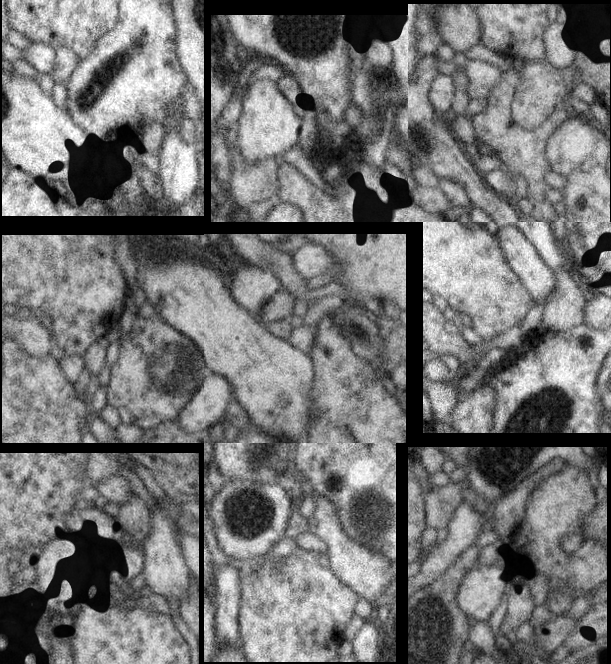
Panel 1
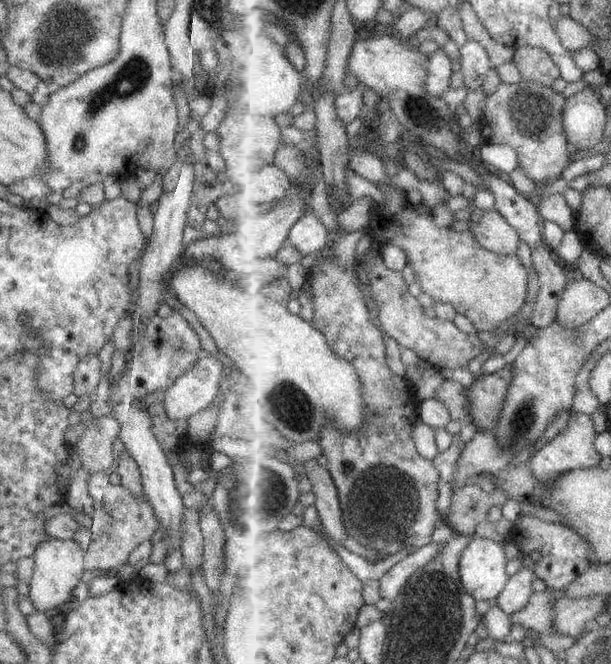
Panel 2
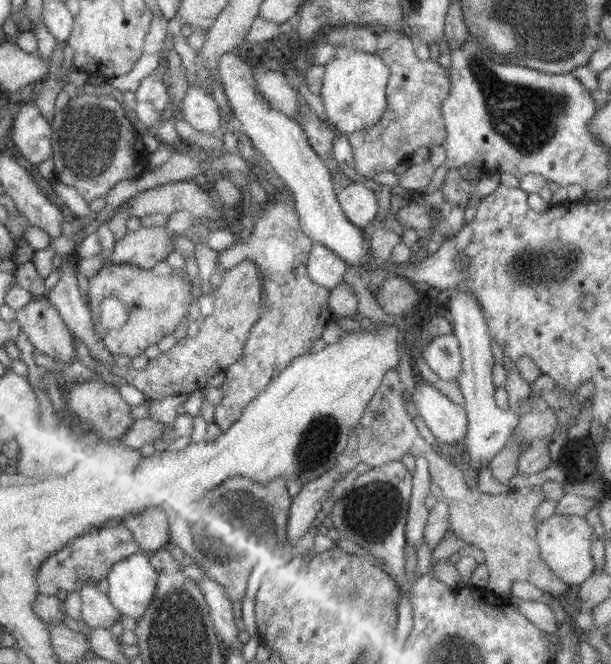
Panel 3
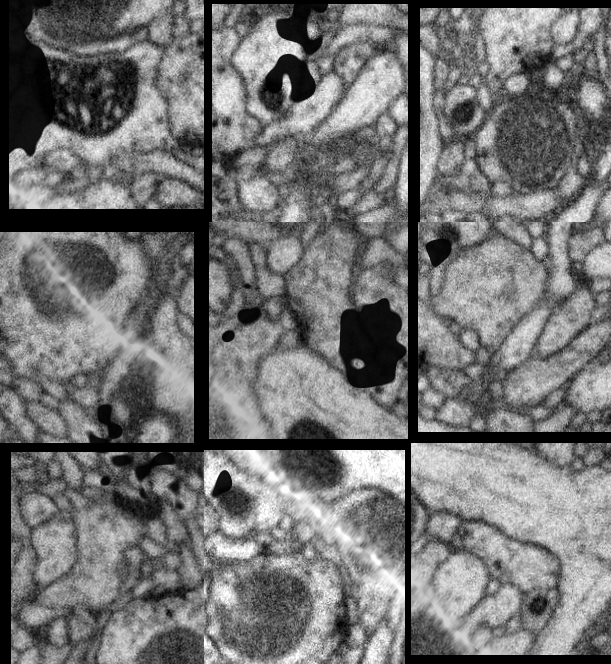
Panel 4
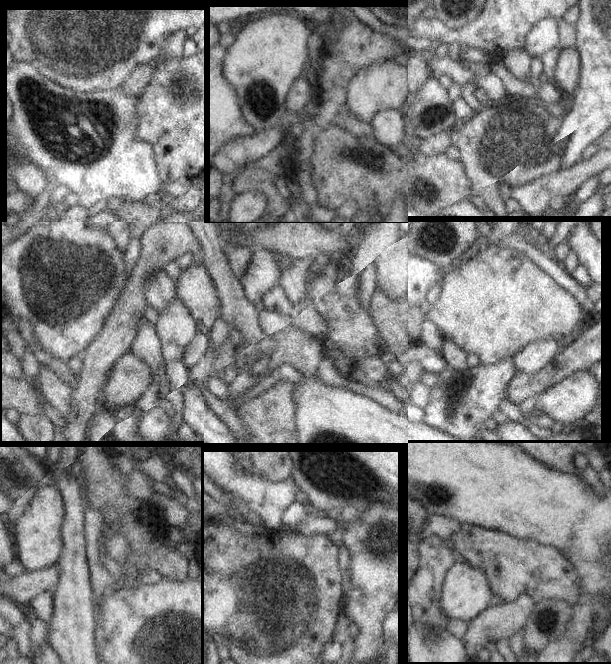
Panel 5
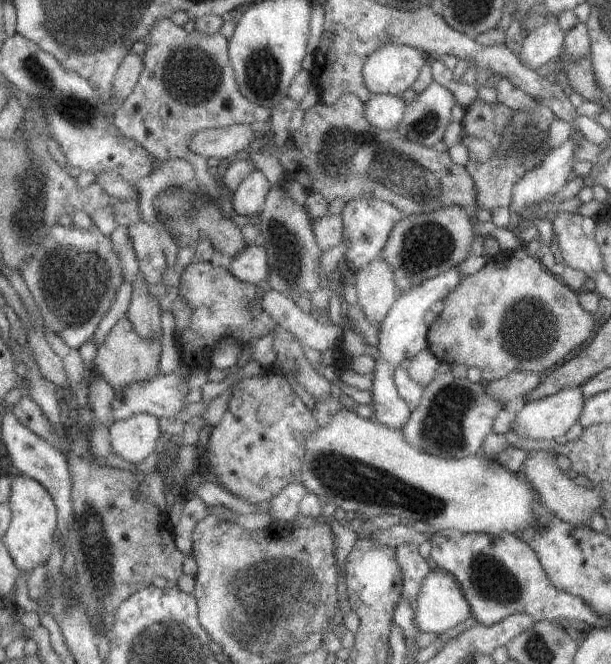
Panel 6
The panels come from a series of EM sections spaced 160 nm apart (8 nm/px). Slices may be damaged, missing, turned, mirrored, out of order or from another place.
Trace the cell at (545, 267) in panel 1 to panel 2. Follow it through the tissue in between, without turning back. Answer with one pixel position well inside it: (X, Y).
(491, 230)

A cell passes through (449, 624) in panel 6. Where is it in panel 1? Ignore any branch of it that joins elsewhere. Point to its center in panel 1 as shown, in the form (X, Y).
(482, 591)

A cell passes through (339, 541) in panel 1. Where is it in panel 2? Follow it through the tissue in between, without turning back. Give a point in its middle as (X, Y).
(327, 503)

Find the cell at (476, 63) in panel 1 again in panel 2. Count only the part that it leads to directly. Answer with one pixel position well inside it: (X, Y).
(475, 63)

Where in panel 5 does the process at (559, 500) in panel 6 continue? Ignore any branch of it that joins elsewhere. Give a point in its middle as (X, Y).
(560, 453)

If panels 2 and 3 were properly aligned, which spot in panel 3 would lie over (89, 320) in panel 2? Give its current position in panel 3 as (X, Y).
(526, 306)

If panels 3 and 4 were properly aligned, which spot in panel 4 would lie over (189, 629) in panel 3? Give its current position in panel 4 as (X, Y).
(423, 626)

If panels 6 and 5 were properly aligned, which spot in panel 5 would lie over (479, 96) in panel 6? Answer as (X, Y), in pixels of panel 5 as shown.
(468, 97)

